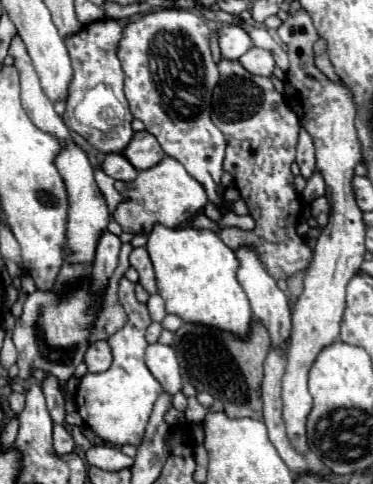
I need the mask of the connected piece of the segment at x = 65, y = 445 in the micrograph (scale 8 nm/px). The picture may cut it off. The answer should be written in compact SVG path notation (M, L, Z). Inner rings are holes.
M55 425L53 427L53 449L55 449L55 453L57 455L67 455L67 453L73 451L73 447L75 447L75 443L73 443L67 427L65 425Z

